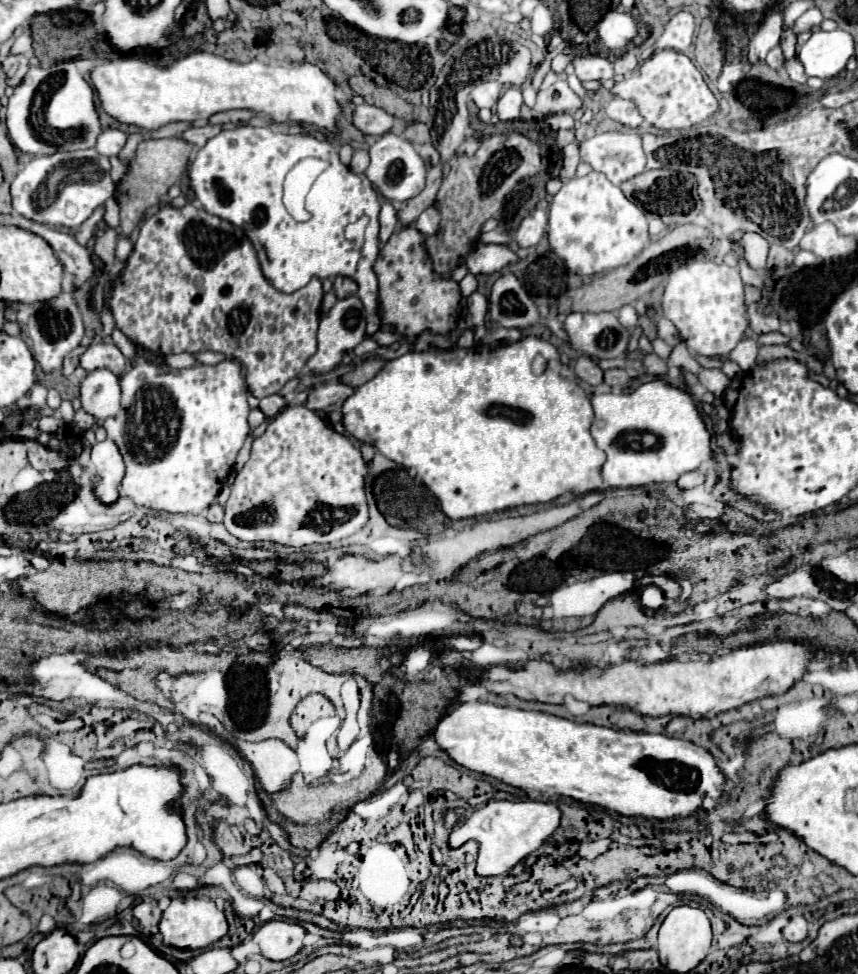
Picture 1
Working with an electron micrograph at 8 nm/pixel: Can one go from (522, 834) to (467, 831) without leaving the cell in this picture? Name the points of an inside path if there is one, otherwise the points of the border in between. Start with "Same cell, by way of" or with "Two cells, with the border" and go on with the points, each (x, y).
Same cell, by way of (496, 844)

